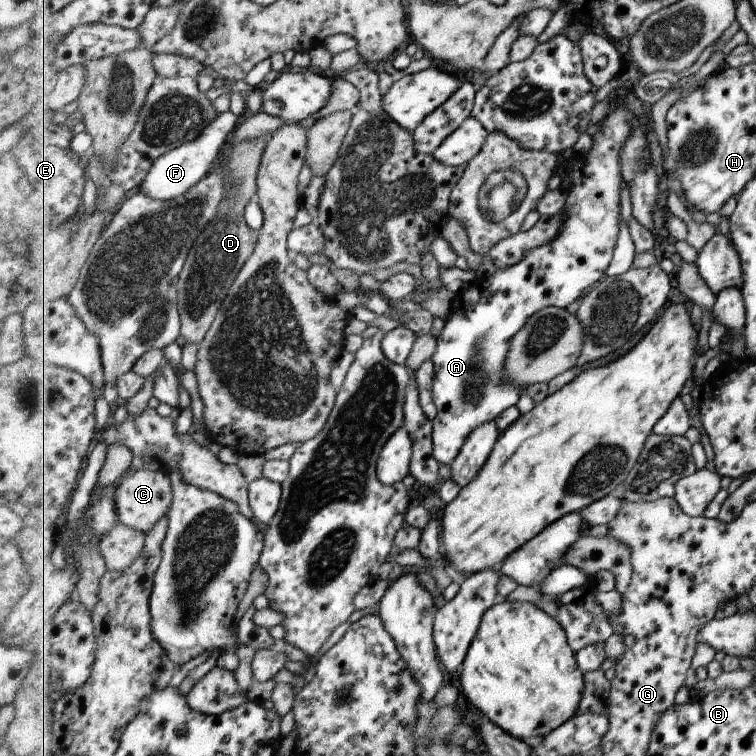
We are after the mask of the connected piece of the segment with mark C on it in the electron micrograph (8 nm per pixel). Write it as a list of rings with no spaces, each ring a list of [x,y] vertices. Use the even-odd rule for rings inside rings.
[[[153,470],[129,471],[118,481],[117,492],[115,492],[115,504],[117,504],[120,522],[144,533],[153,530],[163,516],[168,516],[173,498],[174,486],[169,475]]]

